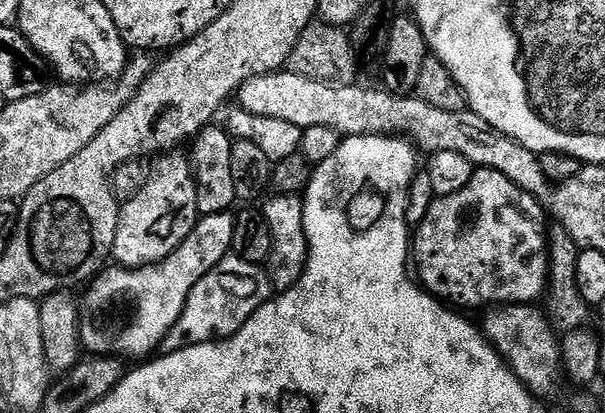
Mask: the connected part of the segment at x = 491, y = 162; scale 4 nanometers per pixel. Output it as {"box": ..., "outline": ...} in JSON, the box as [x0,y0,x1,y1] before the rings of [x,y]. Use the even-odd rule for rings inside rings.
{"box":[237,69,553,201],"outline":[[[280,69],[245,81],[237,92],[237,100],[239,99],[238,106],[242,110],[257,117],[289,121],[289,125],[297,125],[304,129],[323,126],[331,128],[343,137],[353,135],[390,137],[394,131],[404,131],[409,138],[416,139],[427,153],[455,154],[460,160],[476,168],[485,167],[488,172],[501,172],[527,194],[534,195],[536,200],[543,201],[550,197],[553,183],[543,172],[540,156],[515,139],[502,135],[496,127],[489,126],[474,111],[464,109],[446,112],[445,109],[434,108],[418,97],[393,95],[386,89],[366,91],[361,86],[338,86],[307,76],[299,76],[290,69]]]}

